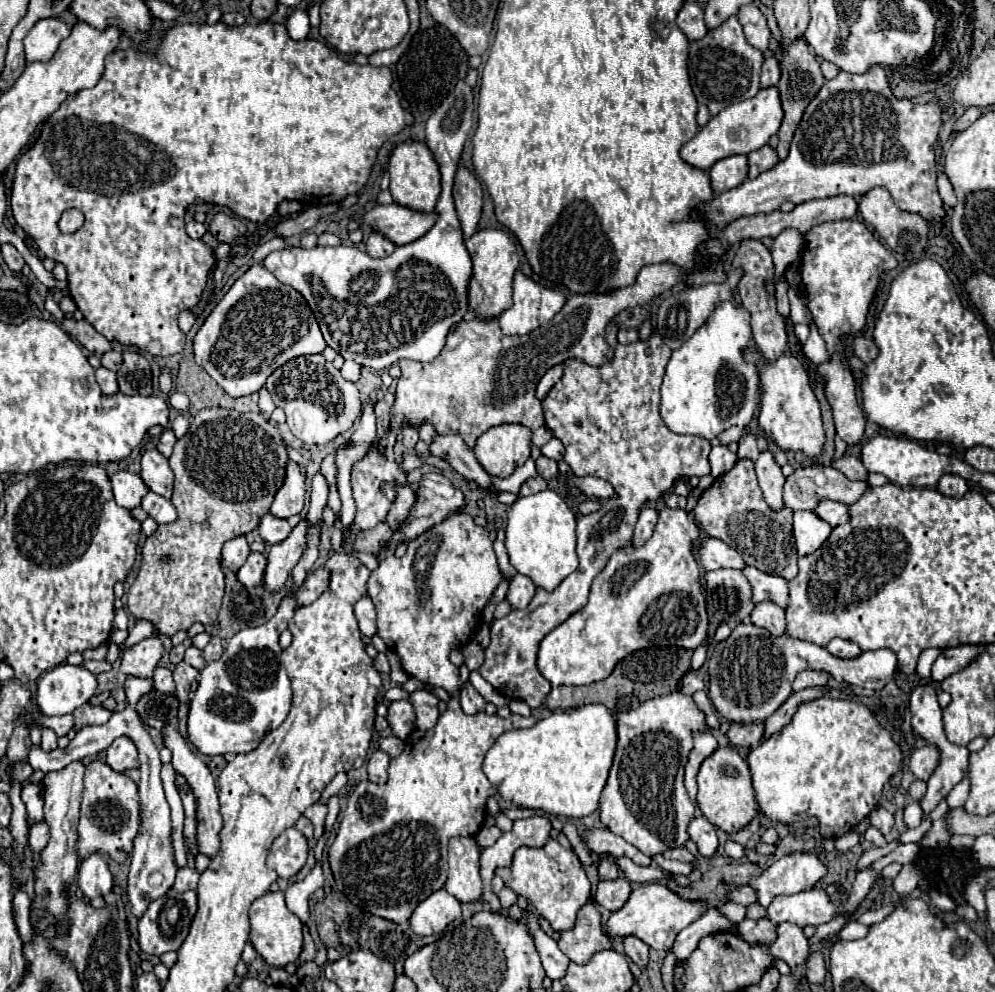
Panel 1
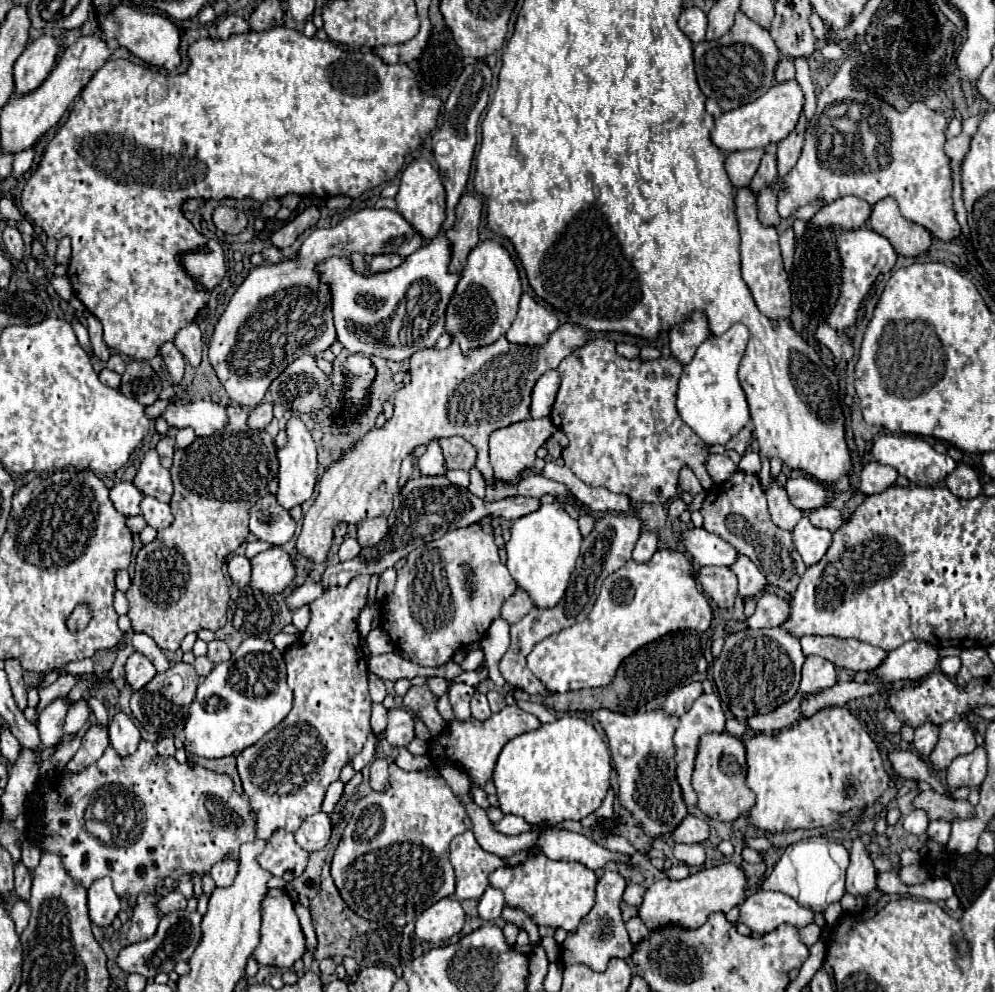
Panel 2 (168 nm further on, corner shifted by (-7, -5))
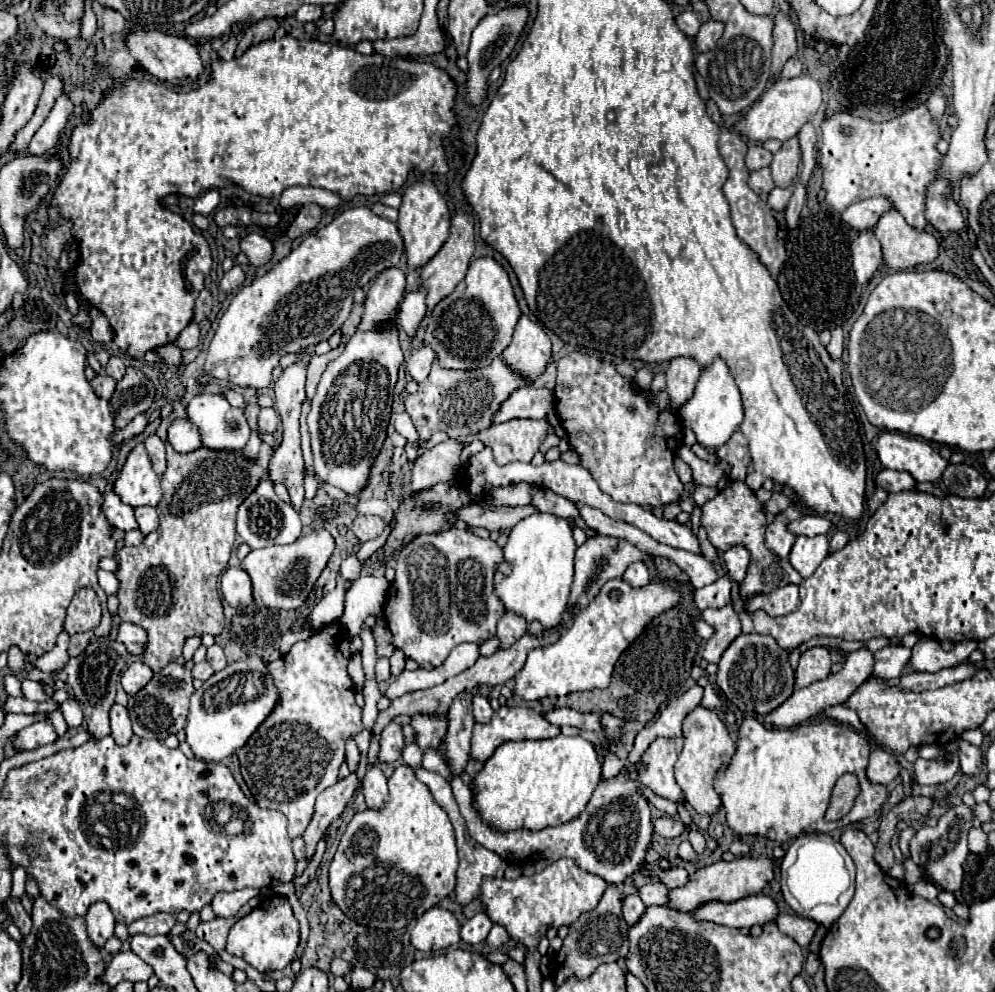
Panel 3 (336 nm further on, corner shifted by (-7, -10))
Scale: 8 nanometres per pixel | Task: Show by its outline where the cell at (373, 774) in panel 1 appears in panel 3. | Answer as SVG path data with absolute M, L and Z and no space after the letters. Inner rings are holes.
M372 766L364 780L362 780L362 792L366 806L372 810L380 810L388 802L388 786L386 786L386 776L382 774L380 768Z

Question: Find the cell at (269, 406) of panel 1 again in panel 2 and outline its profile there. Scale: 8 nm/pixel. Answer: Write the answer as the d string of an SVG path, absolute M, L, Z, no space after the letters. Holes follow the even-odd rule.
M260 403L252 413L250 413L250 427L256 427L256 429L264 429L268 423L272 421L272 405L270 403Z

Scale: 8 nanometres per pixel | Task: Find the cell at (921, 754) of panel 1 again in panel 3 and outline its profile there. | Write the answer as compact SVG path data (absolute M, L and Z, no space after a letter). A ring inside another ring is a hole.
M872 750L866 776L874 784L888 784L898 776L898 760L888 750Z

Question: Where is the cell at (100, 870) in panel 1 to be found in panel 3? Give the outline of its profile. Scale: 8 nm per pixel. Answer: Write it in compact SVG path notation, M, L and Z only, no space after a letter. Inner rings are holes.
M94 904L84 916L84 920L86 920L86 932L90 942L102 948L106 940L114 934L114 924L116 924L108 904Z

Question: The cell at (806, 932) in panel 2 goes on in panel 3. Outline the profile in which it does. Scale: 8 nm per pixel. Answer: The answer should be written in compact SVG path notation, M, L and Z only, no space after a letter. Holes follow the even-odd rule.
M782 912L782 914L776 918L776 924L778 924L778 928L780 928L786 936L794 938L802 948L806 948L806 946L810 944L812 936L814 936L814 932L816 932L816 928L818 928L818 924L816 924L814 920L800 918L800 916L796 916L796 914L786 914L786 912Z

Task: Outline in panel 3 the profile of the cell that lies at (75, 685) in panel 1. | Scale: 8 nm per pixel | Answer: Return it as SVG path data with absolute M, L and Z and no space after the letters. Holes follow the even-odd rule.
M42 720L42 722L34 722L26 728L22 728L14 738L14 748L18 752L34 750L34 748L40 748L44 744L52 744L56 738L58 738L58 734L54 732L52 724Z

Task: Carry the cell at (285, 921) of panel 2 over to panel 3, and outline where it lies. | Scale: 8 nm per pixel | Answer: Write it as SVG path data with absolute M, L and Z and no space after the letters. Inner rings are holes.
M274 894L264 902L260 902L250 914L240 918L232 926L226 942L226 952L246 960L258 972L268 972L268 970L282 970L286 964L290 964L296 958L298 942L300 942L300 930L298 930L298 920L292 914L290 902Z

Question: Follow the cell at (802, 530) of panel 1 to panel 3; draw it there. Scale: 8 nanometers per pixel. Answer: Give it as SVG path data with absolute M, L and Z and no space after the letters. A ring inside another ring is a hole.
M798 536L790 550L790 564L802 578L808 578L828 556L828 552L830 546L826 536Z

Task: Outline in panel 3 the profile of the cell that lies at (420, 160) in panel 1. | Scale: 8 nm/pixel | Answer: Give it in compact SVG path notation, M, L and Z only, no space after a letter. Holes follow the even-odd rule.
M416 182L404 192L398 230L400 236L404 238L404 254L406 254L408 270L416 270L436 256L436 252L442 248L442 244L448 238L448 228L450 228L450 212L446 200L442 198L442 194L436 190L432 182Z

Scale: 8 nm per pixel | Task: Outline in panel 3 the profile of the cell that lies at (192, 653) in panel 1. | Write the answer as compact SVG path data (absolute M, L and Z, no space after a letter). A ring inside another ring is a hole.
M200 662L200 664L196 664L196 666L192 668L192 676L198 678L198 680L202 680L202 682L208 680L212 674L214 674L214 670L210 668L208 662Z

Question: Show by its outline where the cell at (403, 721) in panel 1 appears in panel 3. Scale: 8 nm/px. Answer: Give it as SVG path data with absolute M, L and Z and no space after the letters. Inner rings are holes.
M390 722L382 734L380 734L380 752L378 752L378 760L380 762L396 762L402 756L404 750L404 736L402 736L402 728L396 722Z

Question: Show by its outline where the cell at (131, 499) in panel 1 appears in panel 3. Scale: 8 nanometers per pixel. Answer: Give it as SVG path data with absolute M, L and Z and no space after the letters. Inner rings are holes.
M108 492L104 496L102 512L104 512L104 516L106 516L106 520L110 522L112 528L118 528L118 530L124 530L124 532L138 528L136 518L134 518L134 508L124 504L114 492Z

